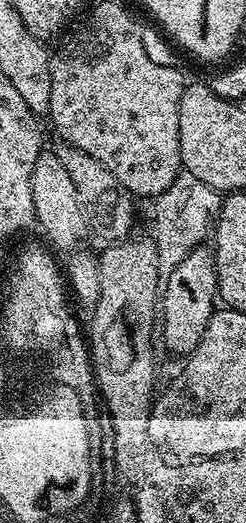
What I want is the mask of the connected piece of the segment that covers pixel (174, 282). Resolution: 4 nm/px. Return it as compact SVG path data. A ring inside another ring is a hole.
M210 246L194 247L183 259L178 260L166 272L165 282L161 287L161 335L163 331L163 343L175 355L189 357L201 345L201 337L205 337L205 325L209 325L209 317L217 310L217 265L215 264L215 252Z

